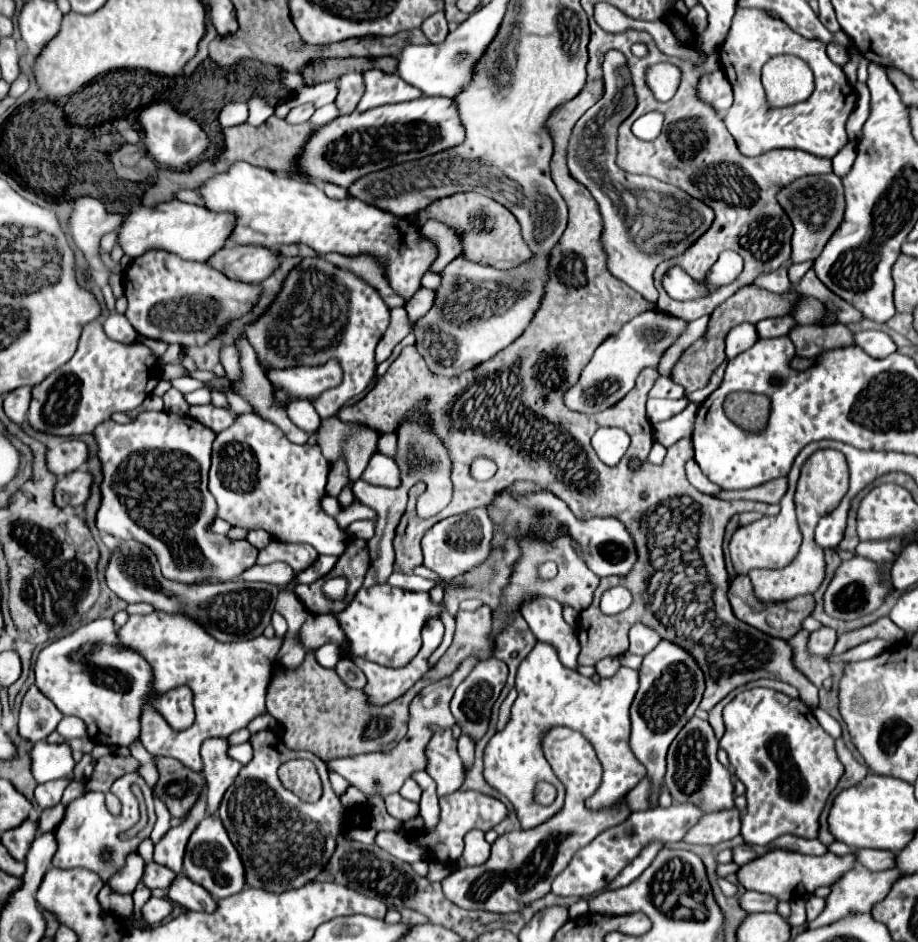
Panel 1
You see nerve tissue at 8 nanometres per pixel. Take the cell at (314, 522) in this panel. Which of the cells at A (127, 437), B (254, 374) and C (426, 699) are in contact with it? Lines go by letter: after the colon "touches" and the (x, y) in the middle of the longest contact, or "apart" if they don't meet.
A: touches (207, 476)
B: touches (281, 430)
C: apart

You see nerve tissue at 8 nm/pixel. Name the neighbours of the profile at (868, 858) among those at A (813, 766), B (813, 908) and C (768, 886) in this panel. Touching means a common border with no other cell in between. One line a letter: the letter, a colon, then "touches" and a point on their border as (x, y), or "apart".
A: apart
B: apart
C: touches (856, 858)

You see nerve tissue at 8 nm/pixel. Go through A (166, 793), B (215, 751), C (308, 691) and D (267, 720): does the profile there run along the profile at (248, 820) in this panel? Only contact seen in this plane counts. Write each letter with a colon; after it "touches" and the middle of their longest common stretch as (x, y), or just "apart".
A: apart
B: touches (228, 788)
C: touches (301, 750)
D: touches (262, 730)

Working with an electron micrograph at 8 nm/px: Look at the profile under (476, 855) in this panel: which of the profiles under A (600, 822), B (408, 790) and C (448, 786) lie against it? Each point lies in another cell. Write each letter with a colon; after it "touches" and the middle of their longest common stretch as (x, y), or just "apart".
A: touches (478, 864)
B: apart
C: apart

